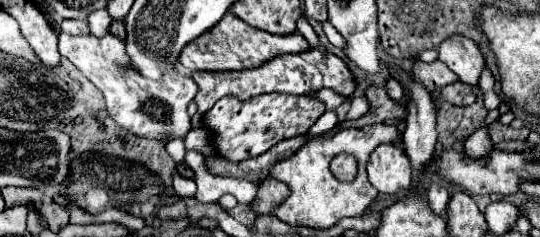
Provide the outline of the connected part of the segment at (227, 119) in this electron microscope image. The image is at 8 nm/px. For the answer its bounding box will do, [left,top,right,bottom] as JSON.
[203,94,325,162]

